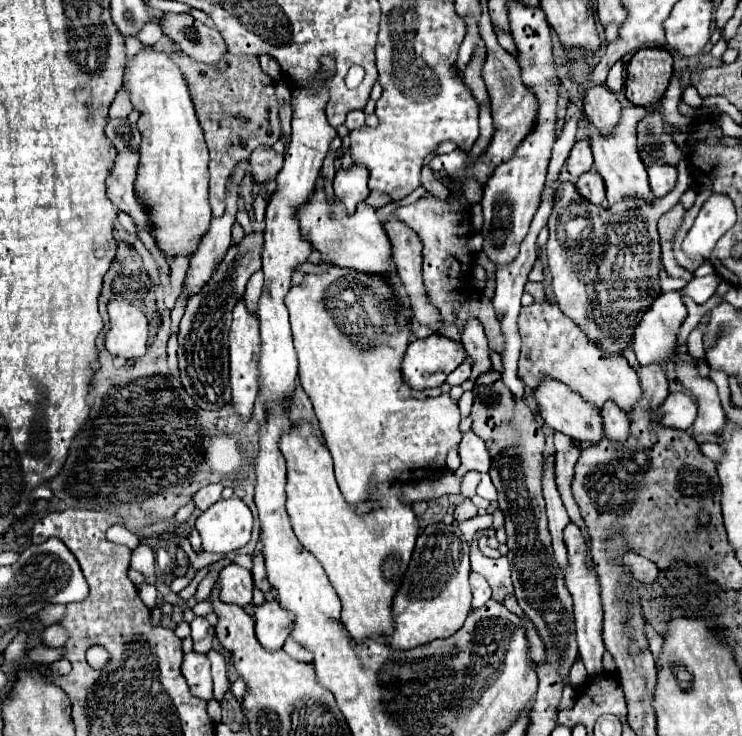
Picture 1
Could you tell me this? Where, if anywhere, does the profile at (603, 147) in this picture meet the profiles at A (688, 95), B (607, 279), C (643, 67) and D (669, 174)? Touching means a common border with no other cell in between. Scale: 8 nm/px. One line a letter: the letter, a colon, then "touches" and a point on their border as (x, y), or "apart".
A: apart
B: touches (633, 197)
C: touches (642, 106)
D: touches (649, 183)

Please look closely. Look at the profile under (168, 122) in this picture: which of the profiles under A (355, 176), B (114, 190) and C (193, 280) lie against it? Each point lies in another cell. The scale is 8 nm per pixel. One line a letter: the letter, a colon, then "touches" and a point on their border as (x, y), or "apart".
A: apart
B: touches (136, 192)
C: touches (203, 237)

